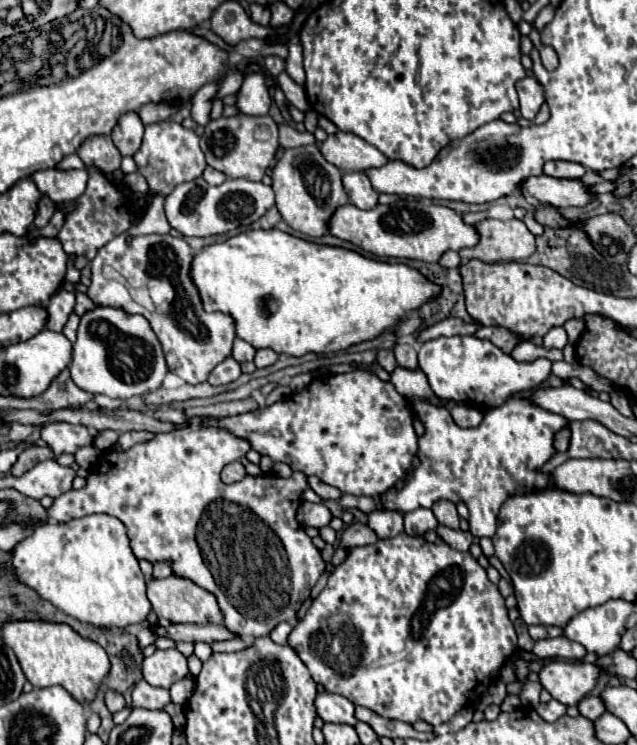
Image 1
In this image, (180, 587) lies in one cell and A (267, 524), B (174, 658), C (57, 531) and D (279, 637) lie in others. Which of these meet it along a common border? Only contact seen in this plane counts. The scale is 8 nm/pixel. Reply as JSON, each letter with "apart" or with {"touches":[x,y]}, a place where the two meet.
{"A":{"touches":[205,591]},"B":"apart","C":{"touches":[146,594]},"D":"apart"}

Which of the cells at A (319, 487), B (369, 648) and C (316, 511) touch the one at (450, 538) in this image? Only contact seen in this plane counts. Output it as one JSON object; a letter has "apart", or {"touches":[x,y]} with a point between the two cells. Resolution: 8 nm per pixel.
{"A":"apart","B":{"touches":[452,547]},"C":"apart"}

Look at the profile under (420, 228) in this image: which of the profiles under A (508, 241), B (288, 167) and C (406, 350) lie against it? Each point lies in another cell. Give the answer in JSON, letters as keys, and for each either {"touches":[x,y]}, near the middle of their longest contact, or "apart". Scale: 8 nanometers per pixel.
{"A":{"touches":[472,245]},"B":{"touches":[331,215]},"C":"apart"}

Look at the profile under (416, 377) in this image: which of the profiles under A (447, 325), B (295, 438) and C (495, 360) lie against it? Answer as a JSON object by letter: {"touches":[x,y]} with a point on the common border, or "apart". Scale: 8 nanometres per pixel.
{"A":"apart","B":{"touches":[399,393]},"C":{"touches":[429,385]}}

